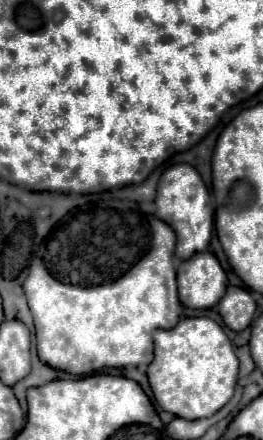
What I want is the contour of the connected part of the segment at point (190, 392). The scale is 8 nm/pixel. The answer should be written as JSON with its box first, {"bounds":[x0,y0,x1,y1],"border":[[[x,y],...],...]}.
{"bounds":[147,316,239,420],"border":[[[207,316],[183,318],[171,330],[155,330],[155,360],[147,368],[147,378],[155,402],[173,416],[185,420],[199,420],[213,416],[223,408],[235,390],[239,360],[233,344],[223,328]]]}

